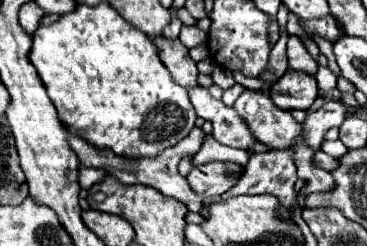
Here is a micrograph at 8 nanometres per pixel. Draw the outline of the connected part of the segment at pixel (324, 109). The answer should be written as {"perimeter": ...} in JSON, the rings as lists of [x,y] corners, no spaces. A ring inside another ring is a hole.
{"perimeter":[[[326,101],[318,111],[306,117],[304,121],[304,137],[310,147],[316,151],[322,145],[322,137],[330,127],[338,127],[346,119],[344,105],[338,101]]]}

